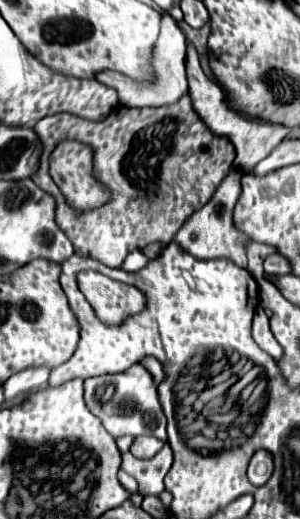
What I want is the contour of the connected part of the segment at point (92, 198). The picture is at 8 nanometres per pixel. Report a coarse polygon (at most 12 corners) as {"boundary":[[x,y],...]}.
{"boundary":[[63,141],[51,175],[67,201],[93,209],[109,199],[91,175],[91,149]]}

